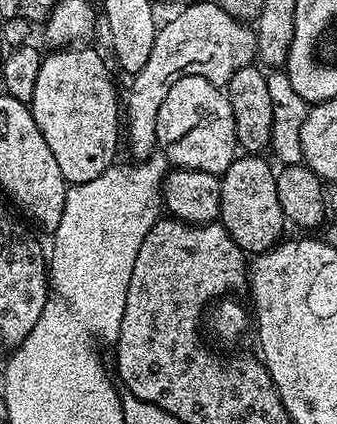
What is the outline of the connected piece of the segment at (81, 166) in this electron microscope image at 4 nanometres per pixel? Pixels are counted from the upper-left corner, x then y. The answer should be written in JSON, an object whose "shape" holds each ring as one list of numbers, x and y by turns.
{"shape":[[57,47,46,52,41,58,39,79,35,83,35,95,31,102,33,118,43,131,43,139,47,139,47,147,51,147,51,155,55,155,55,163,59,163,59,171,63,171,69,185,91,183,91,179,99,179,103,171,114,168,117,157,117,125,119,129,119,95,117,85,105,66,105,61,96,53,98,50,81,49,85,47]]}

